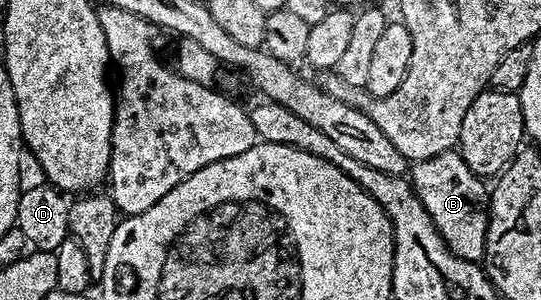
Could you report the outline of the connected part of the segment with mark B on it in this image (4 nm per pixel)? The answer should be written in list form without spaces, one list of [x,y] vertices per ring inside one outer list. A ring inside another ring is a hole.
[[[456,149],[413,162],[411,181],[414,192],[419,196],[423,208],[427,208],[449,251],[465,262],[480,263],[485,258],[485,237],[489,227],[490,195],[486,183],[471,172],[471,168],[467,168]]]

